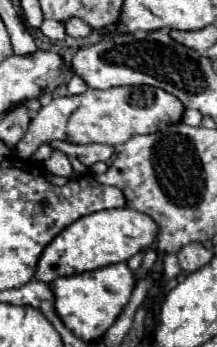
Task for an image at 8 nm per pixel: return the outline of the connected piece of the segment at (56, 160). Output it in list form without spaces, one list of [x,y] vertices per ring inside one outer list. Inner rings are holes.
[[[55,150],[49,160],[45,160],[45,168],[47,168],[47,172],[51,172],[55,176],[65,176],[65,178],[69,178],[73,172],[69,158],[59,150]]]

